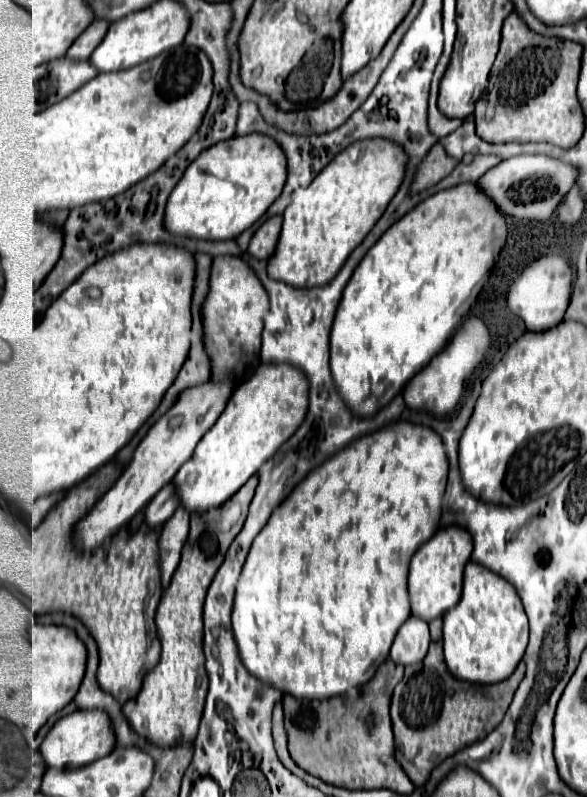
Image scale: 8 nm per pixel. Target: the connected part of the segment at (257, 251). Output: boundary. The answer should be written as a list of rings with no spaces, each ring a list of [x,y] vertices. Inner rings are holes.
[[[277,215],[277,217],[271,217],[267,219],[253,235],[251,243],[249,243],[249,253],[257,259],[269,259],[277,247],[277,241],[279,241],[279,233],[281,233],[281,223],[283,223],[283,217]]]

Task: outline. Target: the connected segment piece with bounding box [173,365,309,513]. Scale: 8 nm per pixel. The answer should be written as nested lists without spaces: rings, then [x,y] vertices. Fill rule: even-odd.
[[[259,365],[255,375],[231,395],[217,423],[195,447],[193,457],[177,471],[173,483],[187,511],[221,507],[231,495],[275,455],[303,423],[309,407],[309,381],[293,365]],[[303,409],[303,415],[301,415]]]

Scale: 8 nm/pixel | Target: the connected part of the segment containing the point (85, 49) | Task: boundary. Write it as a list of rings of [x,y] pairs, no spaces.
[[[95,19],[95,21],[79,35],[79,39],[69,47],[67,57],[69,57],[69,59],[81,59],[81,61],[89,59],[91,53],[95,51],[95,47],[103,41],[109,25],[111,25],[111,23],[109,23],[107,19]]]

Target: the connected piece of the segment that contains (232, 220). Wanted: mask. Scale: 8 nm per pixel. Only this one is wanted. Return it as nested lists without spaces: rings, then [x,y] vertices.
[[[263,133],[237,135],[205,149],[185,171],[165,209],[165,227],[175,235],[197,239],[235,239],[249,229],[281,195],[287,157],[275,139]]]

